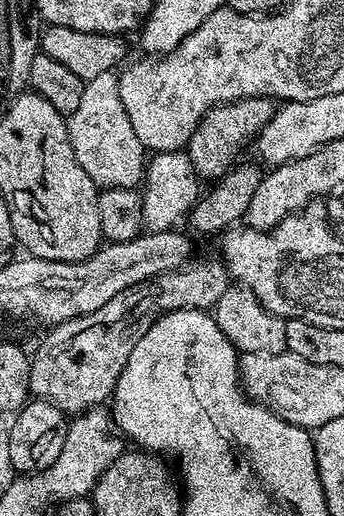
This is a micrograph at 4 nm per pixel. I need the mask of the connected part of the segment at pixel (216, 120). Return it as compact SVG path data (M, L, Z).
M249 97L239 101L230 101L227 105L218 105L209 109L200 119L196 131L188 146L188 156L194 172L203 182L213 183L226 174L235 164L238 152L246 144L253 142L259 131L272 119L276 108L275 98Z

